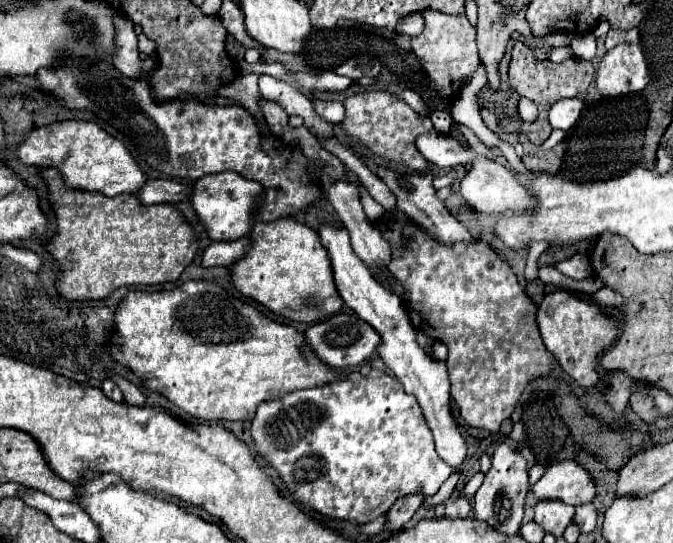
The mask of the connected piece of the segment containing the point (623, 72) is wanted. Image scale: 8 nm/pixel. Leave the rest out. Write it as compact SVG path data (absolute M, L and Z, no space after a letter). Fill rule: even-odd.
M621 43L599 63L595 85L607 97L637 93L649 83L649 69L639 45Z

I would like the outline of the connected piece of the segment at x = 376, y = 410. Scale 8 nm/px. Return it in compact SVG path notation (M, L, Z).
M373 369L367 377L351 371L345 379L293 391L279 399L263 401L251 421L251 437L263 457L281 477L285 489L303 505L335 521L367 523L385 515L405 495L435 495L453 469L435 453L433 435L423 421L421 409L393 375Z

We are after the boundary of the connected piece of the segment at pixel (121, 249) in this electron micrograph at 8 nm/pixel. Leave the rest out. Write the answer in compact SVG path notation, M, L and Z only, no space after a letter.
M49 167L49 169L41 169L39 171L41 179L47 183L49 187L49 201L51 201L51 207L53 207L53 213L57 217L57 231L53 235L53 239L49 243L45 243L45 249L49 251L49 255L59 263L59 273L57 273L57 291L59 295L65 299L65 301L89 301L89 299L105 299L109 297L115 289L123 287L123 285L159 285L159 283L165 283L165 281L177 281L179 275L183 273L183 269L193 261L195 253L197 253L197 239L195 239L195 233L191 229L189 223L183 221L183 215L171 207L171 205L143 205L135 195L129 195L129 193L123 193L119 197L105 197L101 193L89 193L89 191L75 191L75 189L69 189L59 171L55 167Z

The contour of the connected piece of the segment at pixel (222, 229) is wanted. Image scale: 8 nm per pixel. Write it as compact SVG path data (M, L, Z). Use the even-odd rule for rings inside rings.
M221 171L205 175L193 183L191 205L199 221L205 225L209 239L235 241L251 231L251 225L255 223L253 211L257 207L259 195L261 195L261 185L257 181L249 181L235 171Z

